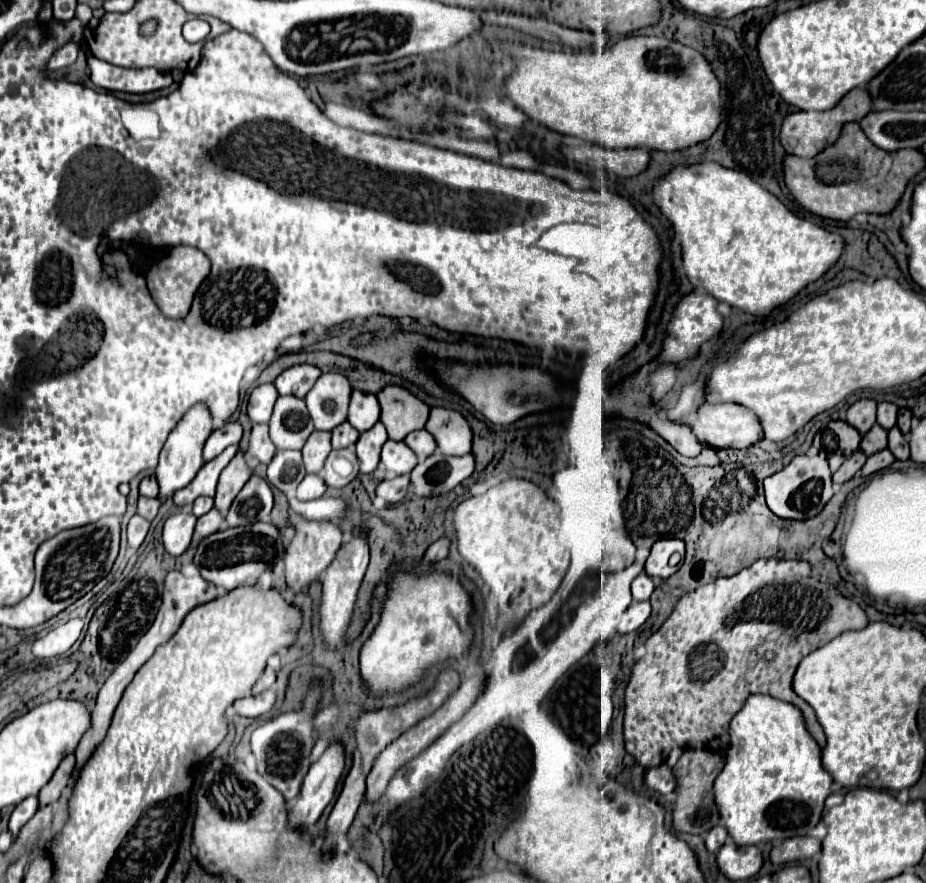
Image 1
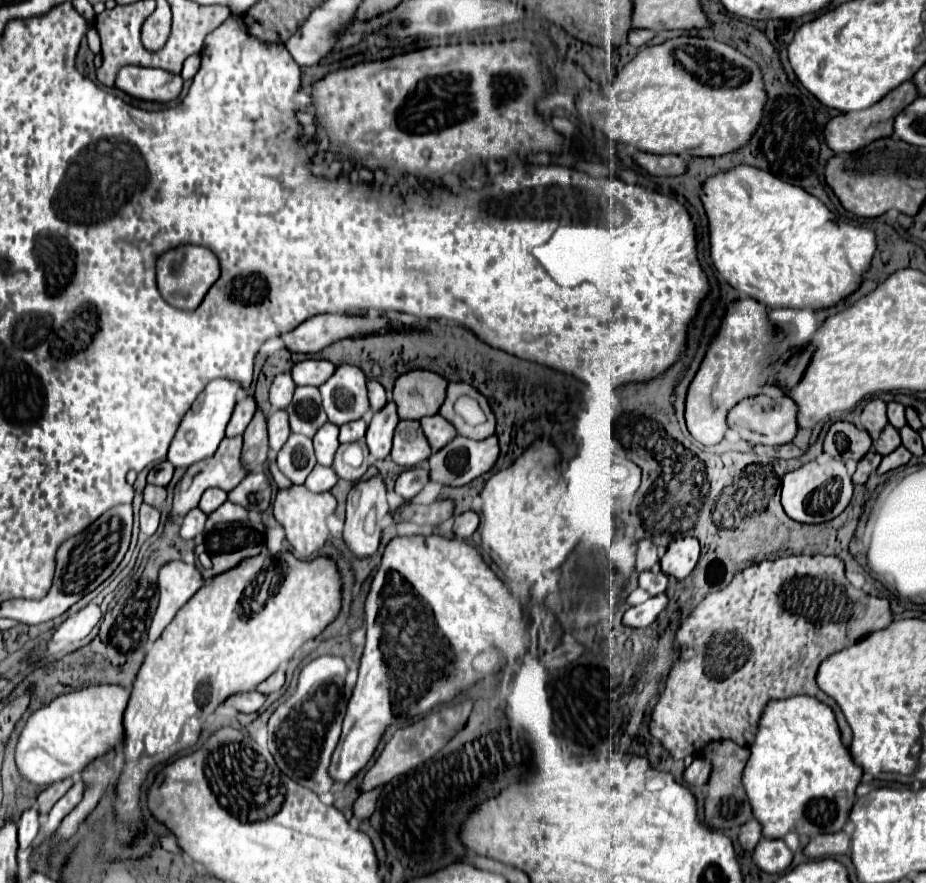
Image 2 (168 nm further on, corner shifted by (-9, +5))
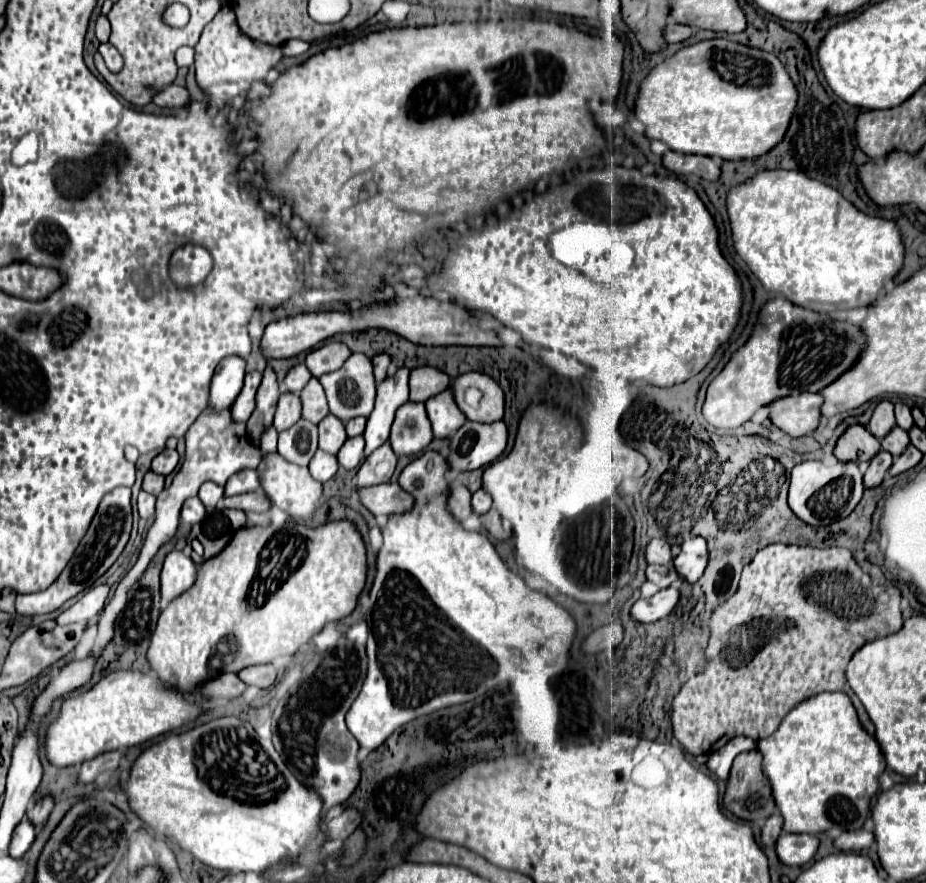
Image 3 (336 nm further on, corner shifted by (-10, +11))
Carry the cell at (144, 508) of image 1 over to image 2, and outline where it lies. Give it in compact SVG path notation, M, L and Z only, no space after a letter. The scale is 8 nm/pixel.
M146 485L146 489L144 489L144 503L160 509L164 501L166 501L166 489L164 489L164 487Z

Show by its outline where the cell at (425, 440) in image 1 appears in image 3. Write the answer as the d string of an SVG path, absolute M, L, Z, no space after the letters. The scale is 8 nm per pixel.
M443 391L441 395L435 395L425 403L429 421L433 425L435 439L447 439L451 433L455 433L467 419L461 415L457 405L453 403L451 391Z

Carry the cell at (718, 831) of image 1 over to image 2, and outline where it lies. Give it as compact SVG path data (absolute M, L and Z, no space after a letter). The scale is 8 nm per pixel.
M750 819L740 831L740 839L744 839L744 843L748 843L752 847L758 843L760 835L762 835L762 829L760 829L760 823L756 819Z

